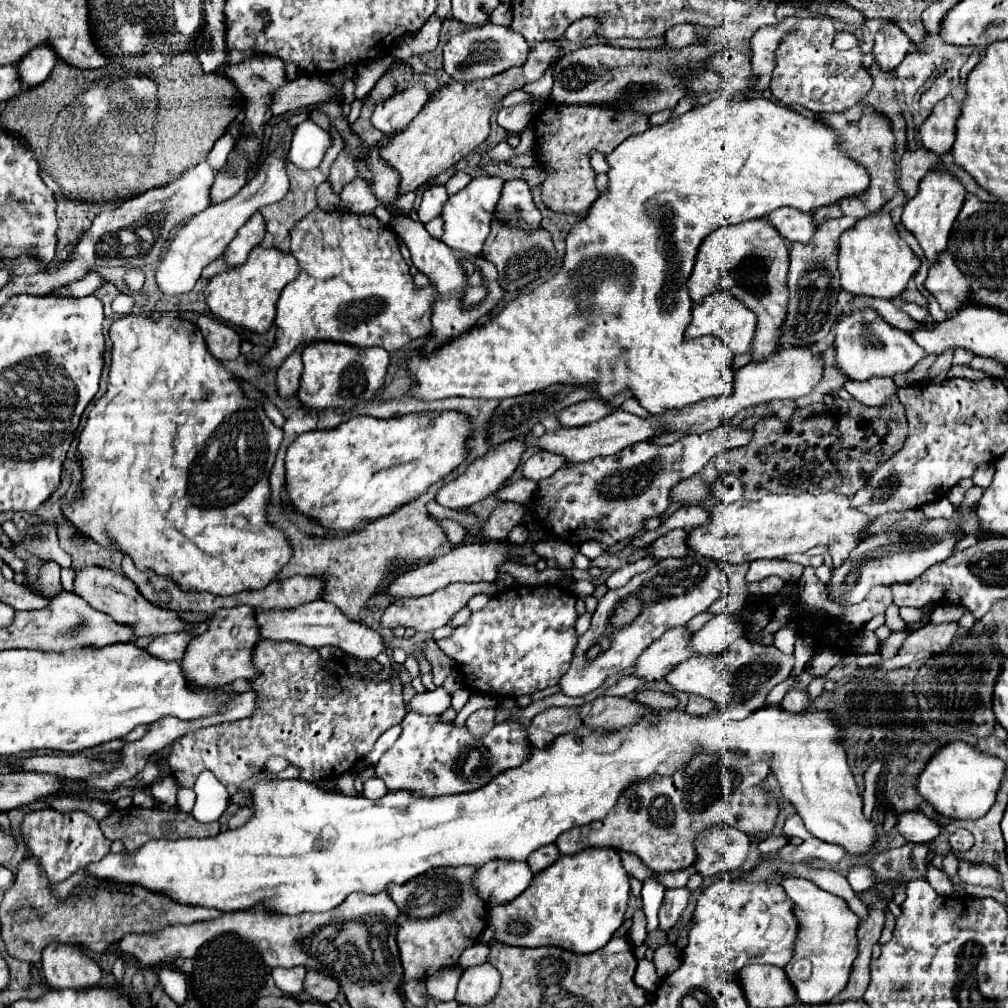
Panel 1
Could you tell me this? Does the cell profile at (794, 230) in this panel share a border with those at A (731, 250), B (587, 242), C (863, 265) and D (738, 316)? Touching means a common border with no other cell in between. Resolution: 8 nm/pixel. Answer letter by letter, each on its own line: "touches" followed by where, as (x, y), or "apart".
A: touches (777, 231)
B: touches (789, 206)
C: apart
D: apart

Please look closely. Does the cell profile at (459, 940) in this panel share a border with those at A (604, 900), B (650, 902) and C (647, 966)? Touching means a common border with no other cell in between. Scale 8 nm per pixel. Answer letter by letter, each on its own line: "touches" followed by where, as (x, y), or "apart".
A: touches (487, 915)
B: apart
C: apart

